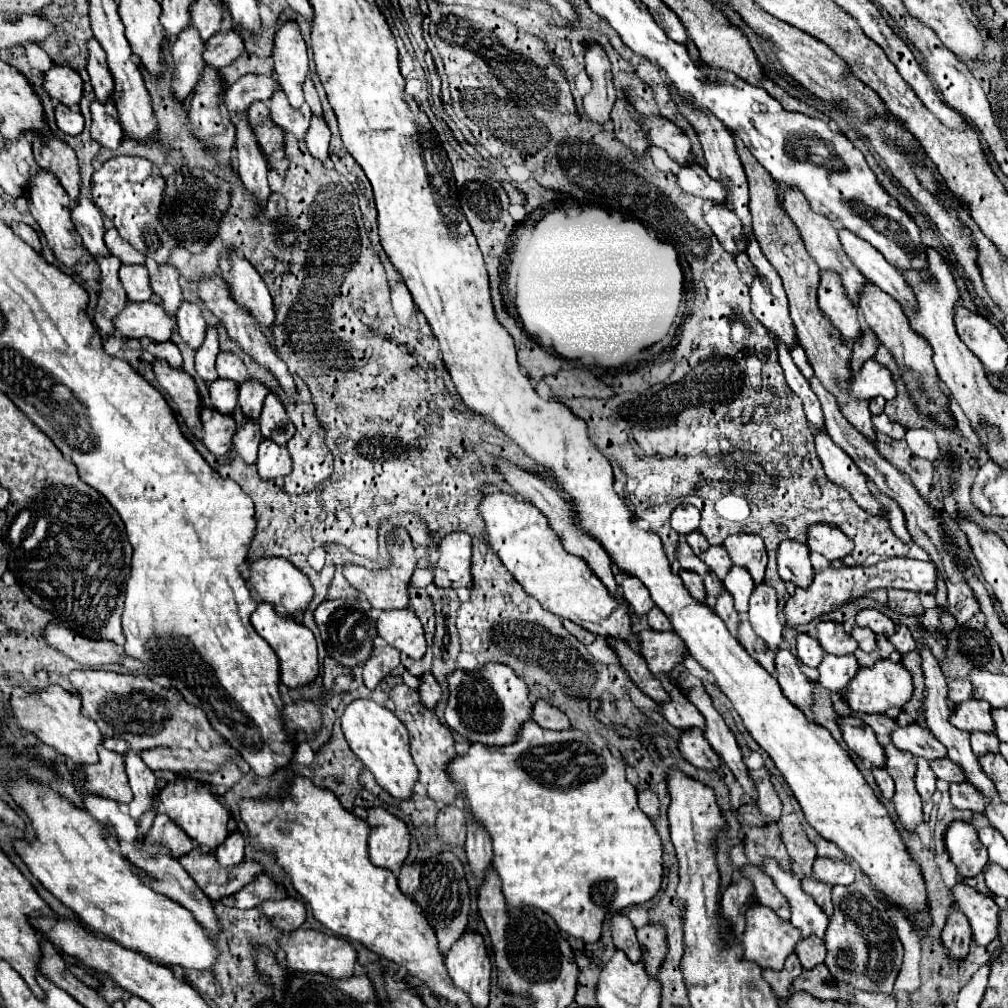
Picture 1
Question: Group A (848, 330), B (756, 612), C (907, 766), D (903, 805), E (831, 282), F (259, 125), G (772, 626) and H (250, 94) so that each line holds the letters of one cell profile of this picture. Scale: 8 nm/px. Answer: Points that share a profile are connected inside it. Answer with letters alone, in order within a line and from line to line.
A E
B G
C D
F
H

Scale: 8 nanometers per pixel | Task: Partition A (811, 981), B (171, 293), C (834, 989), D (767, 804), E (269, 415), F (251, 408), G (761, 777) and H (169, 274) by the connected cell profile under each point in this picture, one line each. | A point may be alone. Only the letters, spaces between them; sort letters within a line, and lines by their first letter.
A C
B H
D G
E
F

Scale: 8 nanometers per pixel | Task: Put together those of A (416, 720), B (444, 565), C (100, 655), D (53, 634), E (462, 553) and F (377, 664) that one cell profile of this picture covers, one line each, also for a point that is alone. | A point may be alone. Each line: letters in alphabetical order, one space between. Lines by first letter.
A
B E
C D
F

